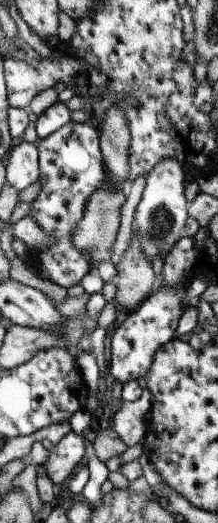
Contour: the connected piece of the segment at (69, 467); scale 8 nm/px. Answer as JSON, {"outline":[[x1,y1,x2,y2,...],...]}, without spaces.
{"outline":[[72,430,55,447,45,445,50,454,43,462,46,475,55,485,67,483,74,475,75,467,85,461,84,437,78,436]]}

